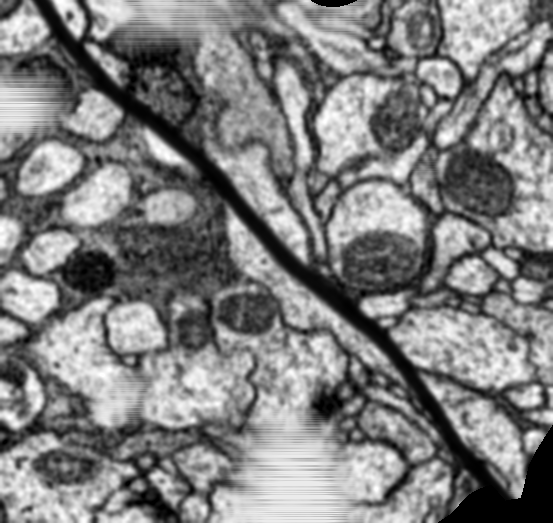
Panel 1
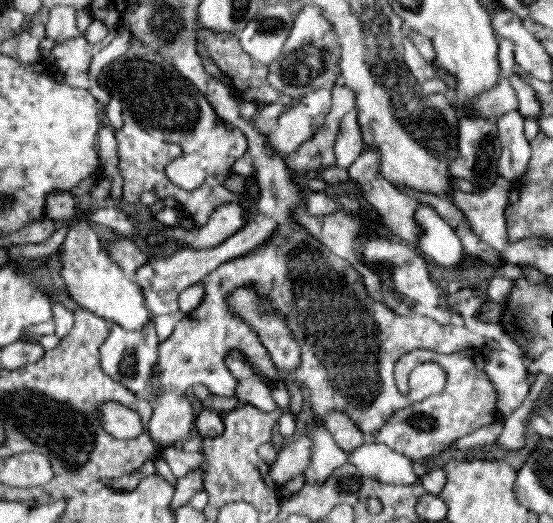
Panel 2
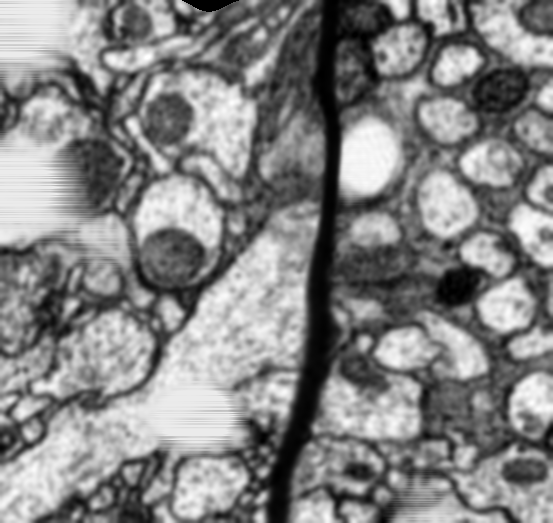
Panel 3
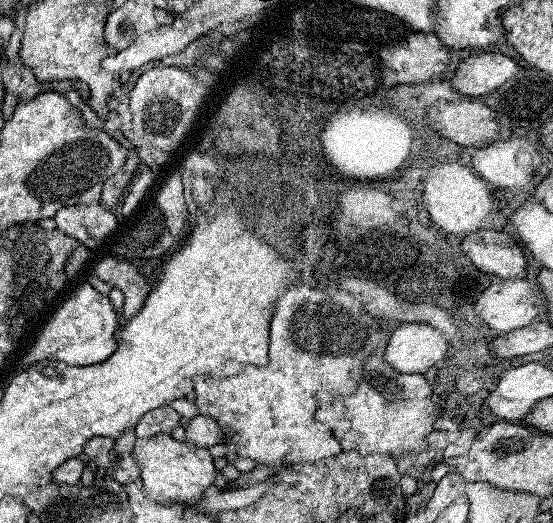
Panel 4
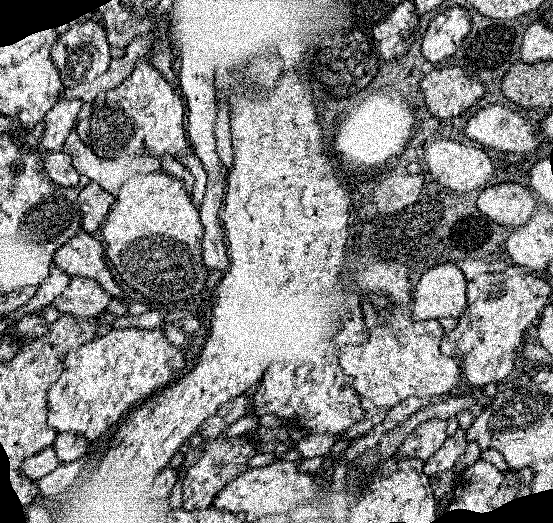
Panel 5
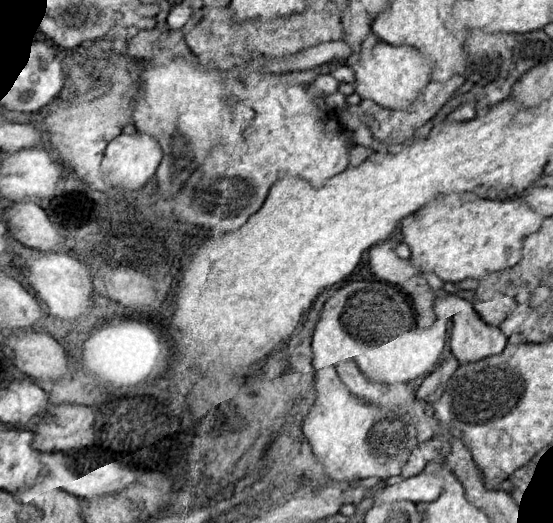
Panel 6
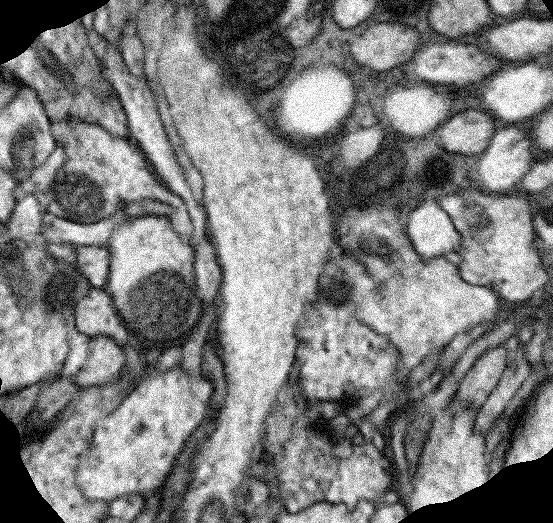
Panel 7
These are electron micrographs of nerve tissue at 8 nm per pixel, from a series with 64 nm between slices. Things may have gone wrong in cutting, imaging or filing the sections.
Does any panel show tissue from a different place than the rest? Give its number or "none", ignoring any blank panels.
2

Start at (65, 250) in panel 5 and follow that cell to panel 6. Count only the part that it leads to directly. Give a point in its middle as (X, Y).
(471, 338)

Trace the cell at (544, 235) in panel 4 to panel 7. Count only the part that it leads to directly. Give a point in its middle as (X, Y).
(518, 94)

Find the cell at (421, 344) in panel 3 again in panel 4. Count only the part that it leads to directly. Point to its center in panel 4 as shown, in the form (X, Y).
(416, 349)

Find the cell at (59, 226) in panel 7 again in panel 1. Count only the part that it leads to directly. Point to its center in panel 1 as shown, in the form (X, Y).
(397, 168)

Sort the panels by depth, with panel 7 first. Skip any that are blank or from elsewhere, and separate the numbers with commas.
7, 5, 1, 6, 3, 4

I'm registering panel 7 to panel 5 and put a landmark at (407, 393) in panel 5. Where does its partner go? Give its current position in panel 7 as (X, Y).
(453, 333)

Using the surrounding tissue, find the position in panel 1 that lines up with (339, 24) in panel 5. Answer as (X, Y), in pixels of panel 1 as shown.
(150, 53)

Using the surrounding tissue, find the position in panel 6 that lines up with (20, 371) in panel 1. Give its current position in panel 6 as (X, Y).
(32, 98)

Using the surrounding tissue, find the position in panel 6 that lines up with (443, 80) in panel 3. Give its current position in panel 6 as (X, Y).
(39, 394)

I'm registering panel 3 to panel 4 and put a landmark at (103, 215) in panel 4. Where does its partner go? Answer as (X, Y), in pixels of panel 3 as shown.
(117, 225)

